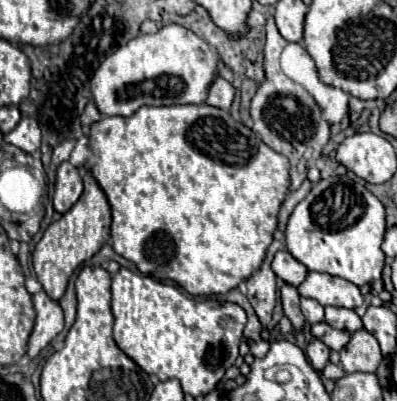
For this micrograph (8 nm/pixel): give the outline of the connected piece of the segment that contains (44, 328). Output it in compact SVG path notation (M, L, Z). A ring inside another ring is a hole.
M45 292L33 296L35 304L35 326L27 342L27 356L35 358L61 330L63 330L63 310L57 302L53 302Z

